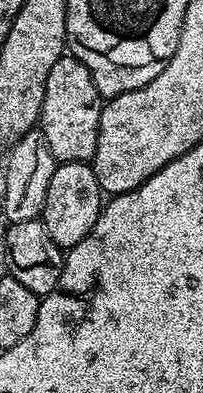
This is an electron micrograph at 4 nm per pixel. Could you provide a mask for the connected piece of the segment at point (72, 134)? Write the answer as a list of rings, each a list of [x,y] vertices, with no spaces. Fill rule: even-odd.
[[[62,55],[56,66],[48,70],[40,121],[40,131],[44,134],[55,161],[64,164],[93,161],[102,105],[103,101],[96,90],[96,82],[92,82],[92,74],[88,74],[88,66],[81,64],[75,56]]]

